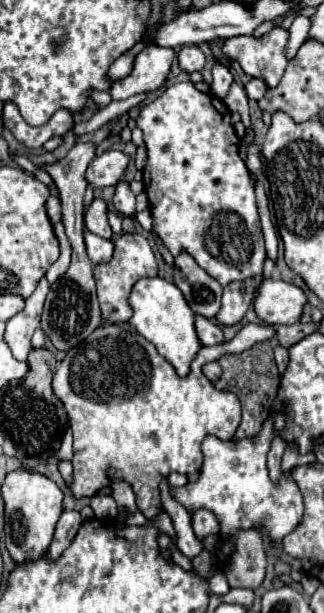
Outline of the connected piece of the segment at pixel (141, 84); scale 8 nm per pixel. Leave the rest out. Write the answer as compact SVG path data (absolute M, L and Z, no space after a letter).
M157 46L145 48L137 56L133 72L125 80L115 82L111 86L111 90L109 90L111 98L125 100L125 98L141 94L141 92L157 90L163 84L163 80L167 78L171 62L173 62L173 50L157 48Z

